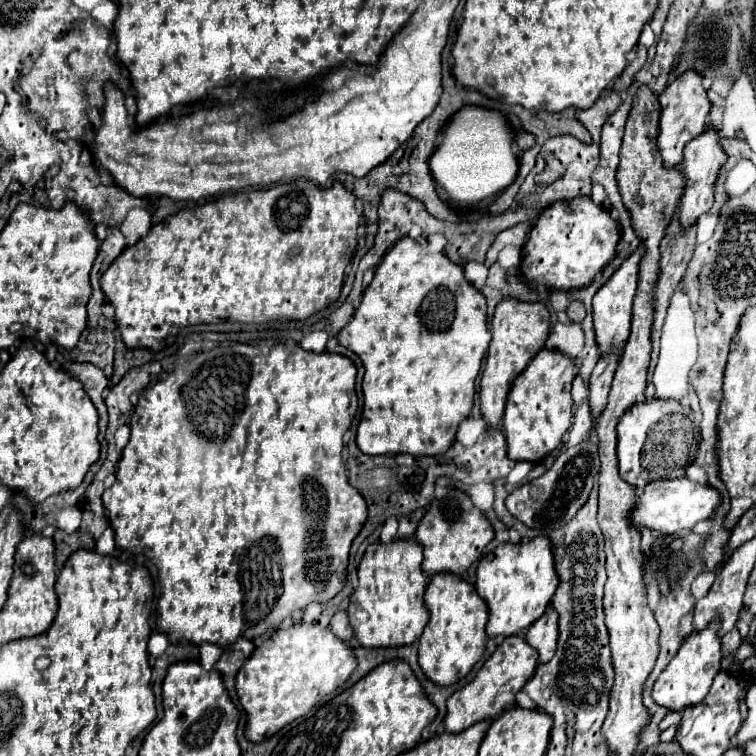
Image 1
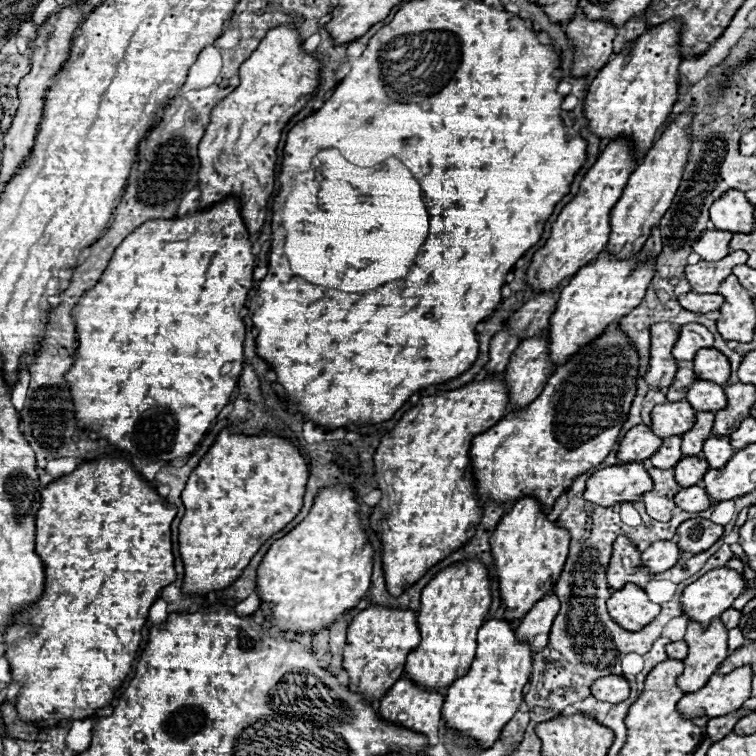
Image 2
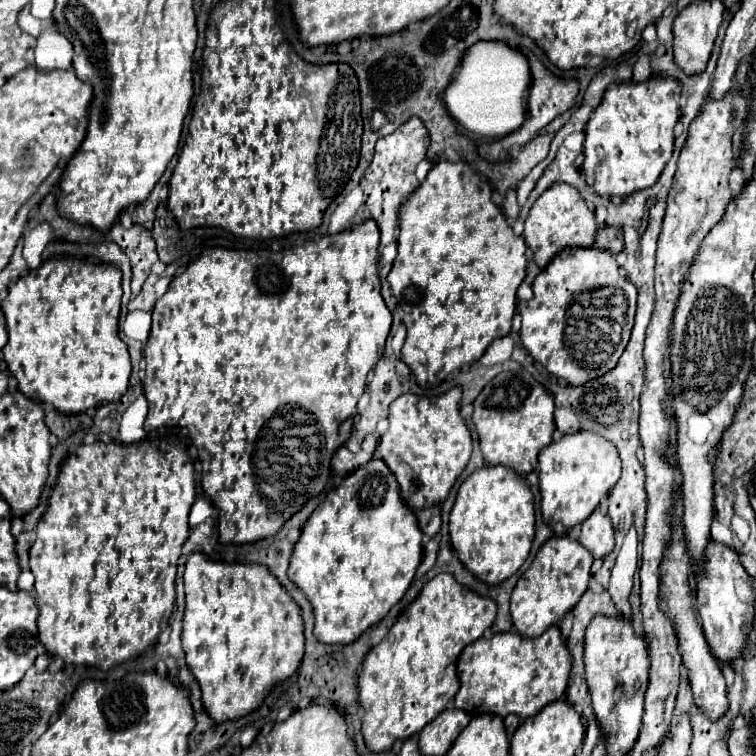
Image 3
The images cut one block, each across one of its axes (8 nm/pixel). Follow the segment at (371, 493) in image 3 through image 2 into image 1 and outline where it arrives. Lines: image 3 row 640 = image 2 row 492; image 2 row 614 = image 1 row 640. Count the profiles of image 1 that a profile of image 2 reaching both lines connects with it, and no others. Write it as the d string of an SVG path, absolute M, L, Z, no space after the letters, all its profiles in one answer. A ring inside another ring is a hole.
M288 622L280 626L278 632L274 632L268 640L262 642L262 646L258 646L252 652L252 656L244 662L244 666L236 676L236 694L244 712L248 714L244 724L246 738L250 742L262 742L294 720L308 716L324 696L340 688L350 678L354 668L356 668L356 658L352 656L352 650L342 640L338 640L330 632L330 628L320 628L314 622L312 624Z

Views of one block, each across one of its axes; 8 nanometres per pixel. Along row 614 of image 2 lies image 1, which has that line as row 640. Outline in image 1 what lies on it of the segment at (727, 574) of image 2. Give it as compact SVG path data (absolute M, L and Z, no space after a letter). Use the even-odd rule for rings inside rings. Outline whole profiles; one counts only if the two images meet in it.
M714 622L708 624L708 628L704 628L702 632L692 632L682 642L678 654L654 682L652 700L670 712L680 712L688 706L700 704L706 698L714 676L720 672L720 662L722 662L722 644L718 638L718 622Z

